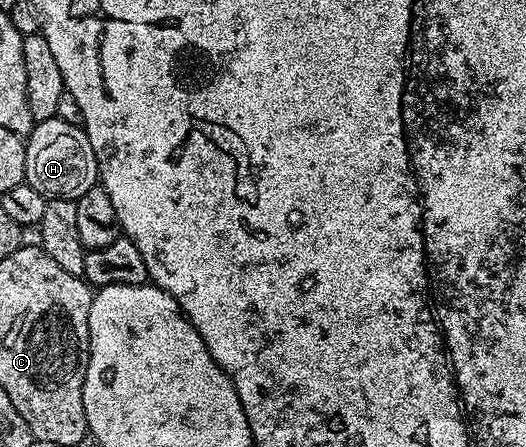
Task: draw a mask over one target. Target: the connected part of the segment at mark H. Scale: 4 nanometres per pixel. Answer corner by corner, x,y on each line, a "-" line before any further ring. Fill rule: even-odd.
55,117
39,120
26,137
26,173
24,182
48,199
75,200
86,189
97,186
100,170
94,157
94,149
83,126
67,123

